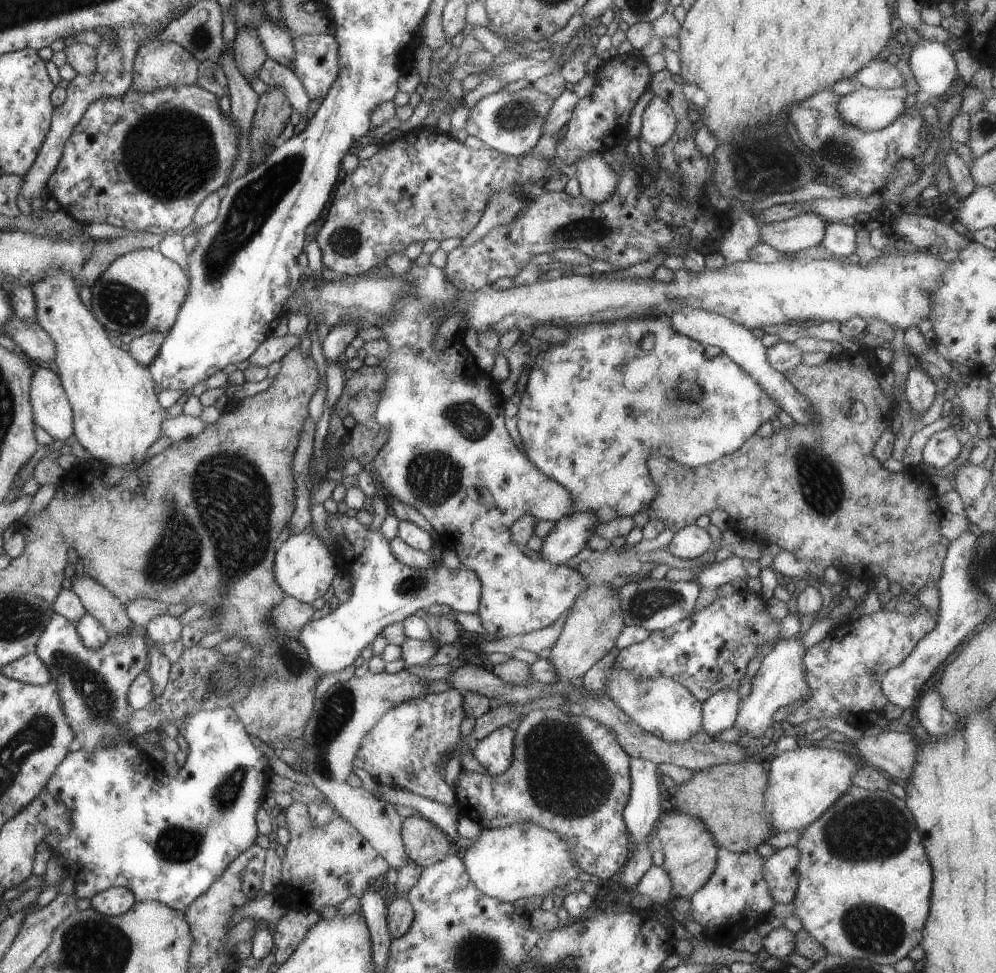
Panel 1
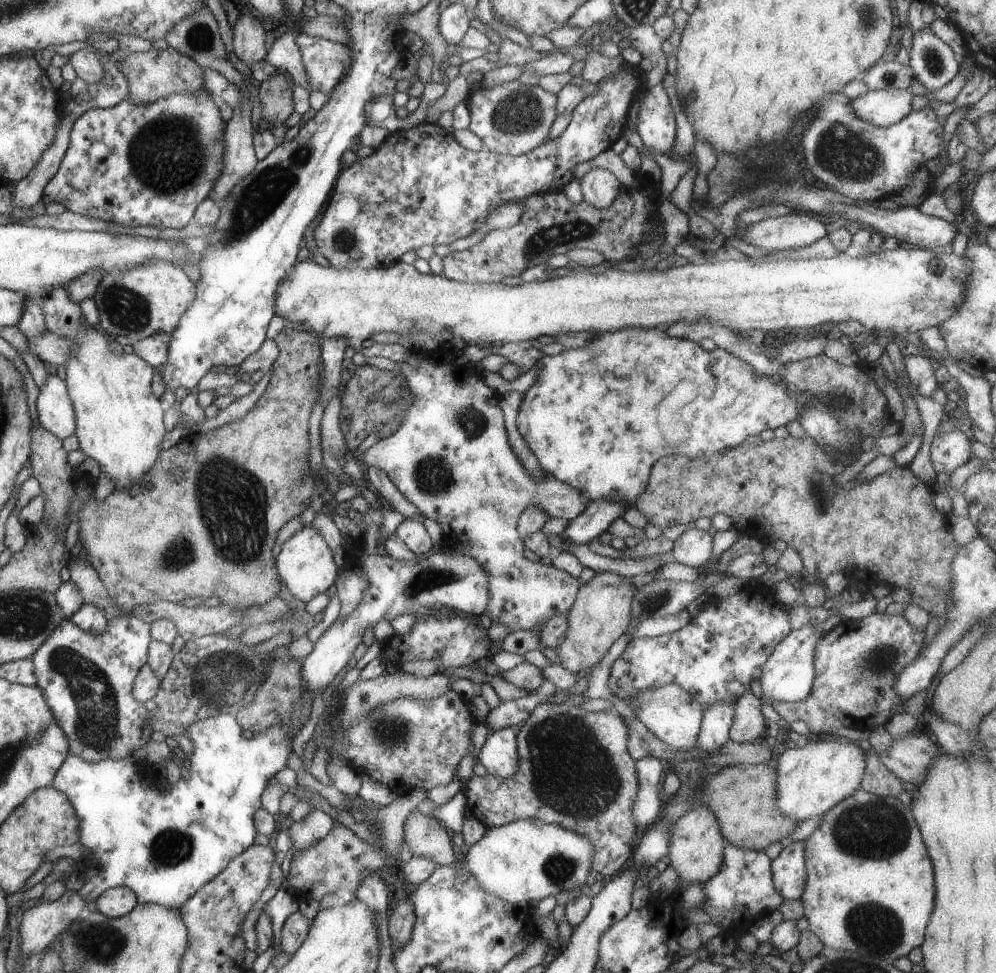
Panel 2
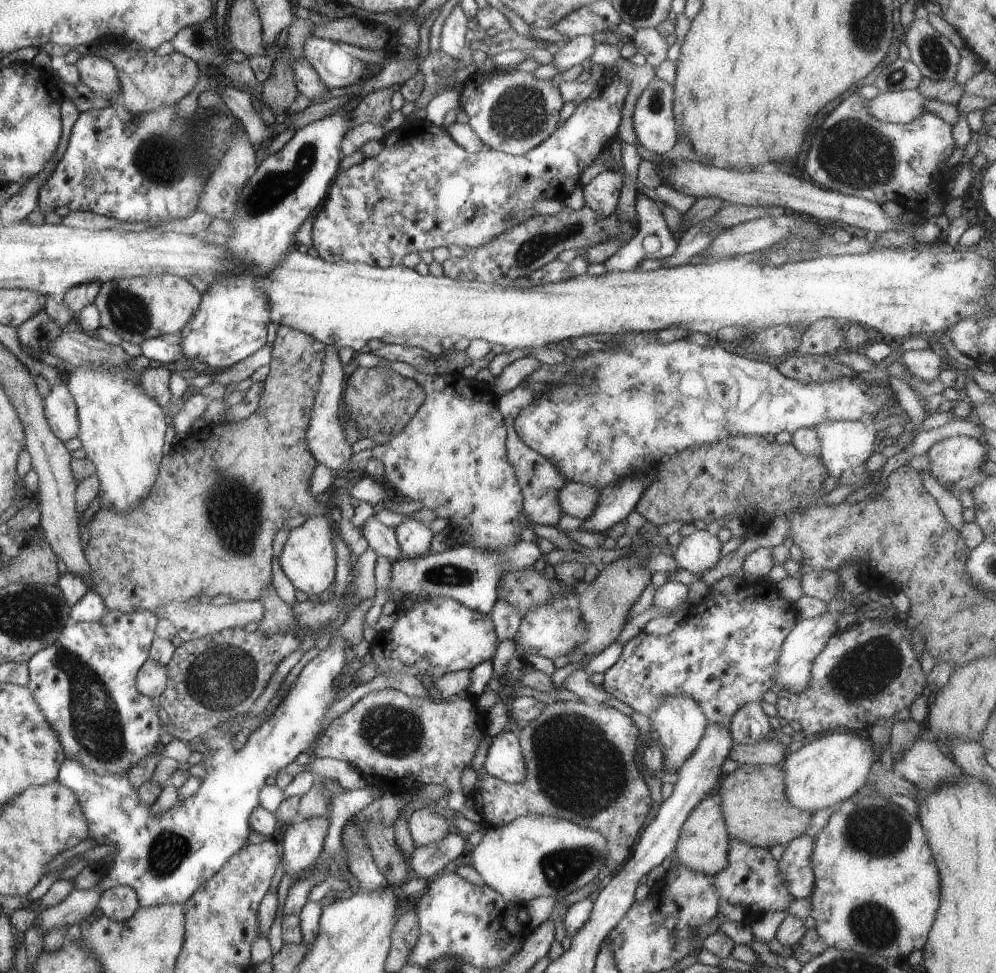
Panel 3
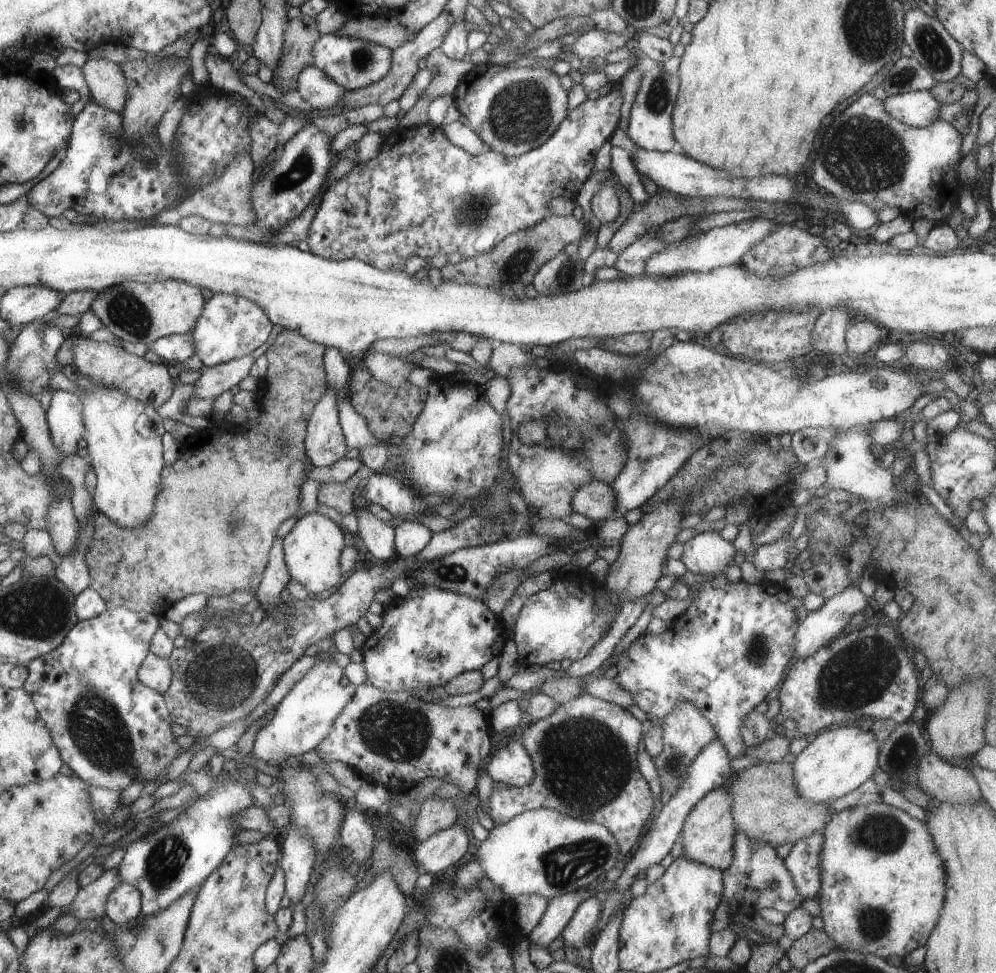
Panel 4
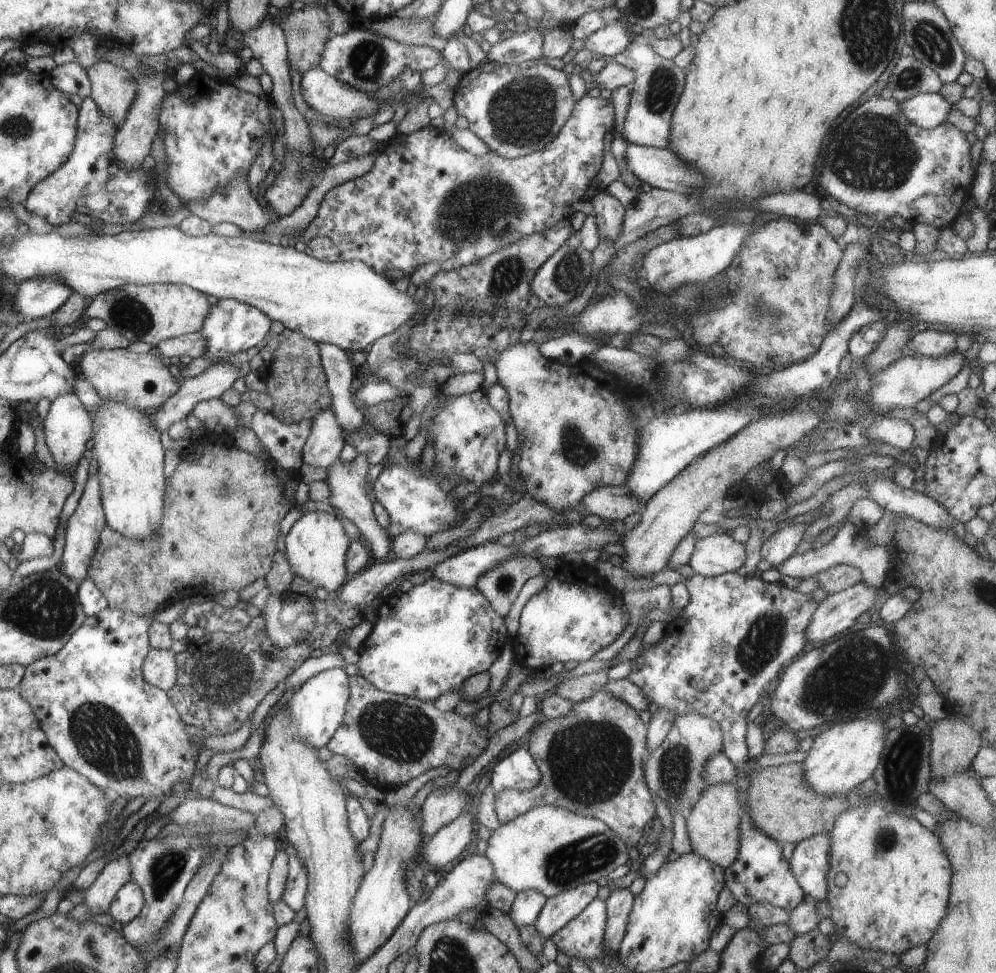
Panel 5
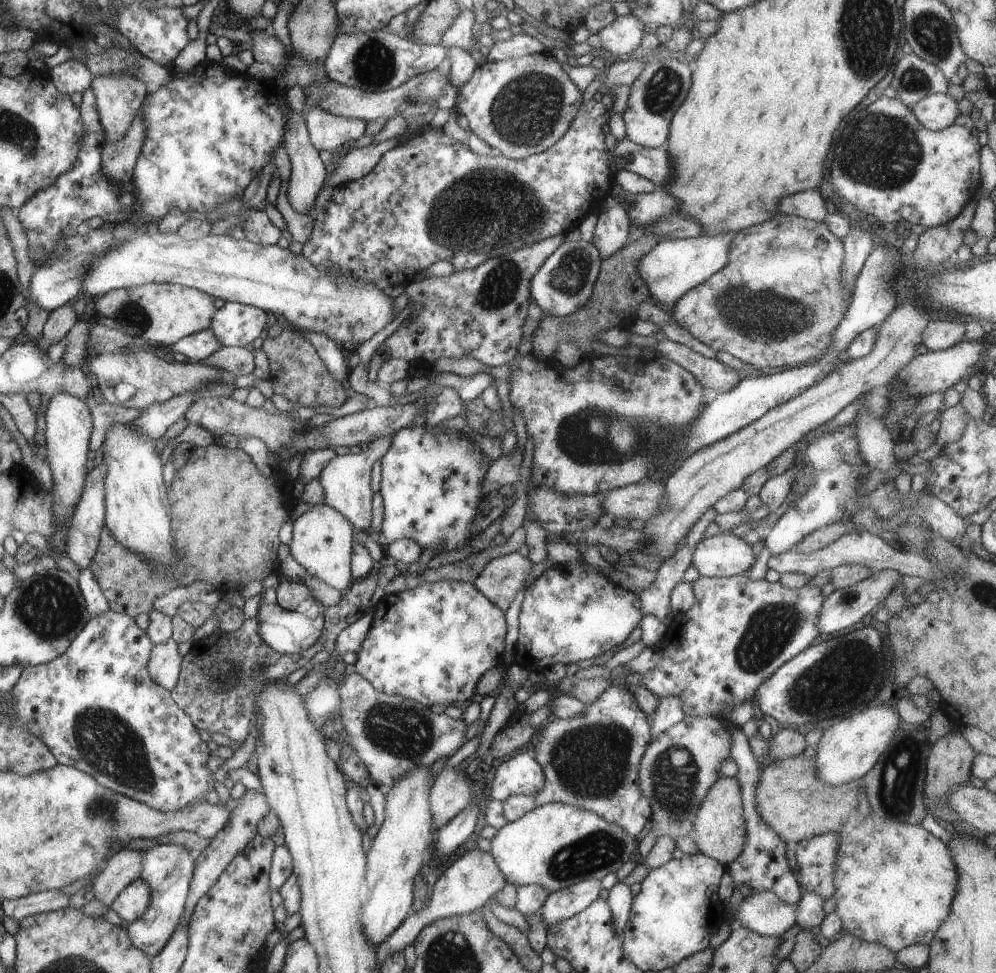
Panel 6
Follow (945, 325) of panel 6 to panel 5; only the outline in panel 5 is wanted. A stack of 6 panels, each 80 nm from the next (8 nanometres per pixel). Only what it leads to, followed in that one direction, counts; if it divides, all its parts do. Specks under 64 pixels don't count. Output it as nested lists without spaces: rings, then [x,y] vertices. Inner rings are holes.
[[[929,327],[918,332],[909,342],[909,346],[916,350],[912,355],[940,358],[955,351],[957,336],[958,332]]]

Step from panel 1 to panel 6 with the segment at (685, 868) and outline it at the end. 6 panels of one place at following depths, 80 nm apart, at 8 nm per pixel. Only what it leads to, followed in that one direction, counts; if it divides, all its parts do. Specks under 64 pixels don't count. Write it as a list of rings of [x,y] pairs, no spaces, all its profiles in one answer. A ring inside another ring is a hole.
[[[720,777],[708,791],[706,798],[697,810],[694,830],[690,835],[696,841],[700,853],[717,860],[725,867],[740,856],[746,844],[747,826],[740,783],[736,777]]]

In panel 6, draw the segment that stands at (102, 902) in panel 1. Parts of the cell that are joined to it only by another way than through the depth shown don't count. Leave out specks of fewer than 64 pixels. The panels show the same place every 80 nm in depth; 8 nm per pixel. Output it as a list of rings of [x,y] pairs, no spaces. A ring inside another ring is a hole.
[[[138,879],[124,888],[110,906],[124,923],[129,924],[138,921],[147,912],[151,902],[149,884],[144,879]]]

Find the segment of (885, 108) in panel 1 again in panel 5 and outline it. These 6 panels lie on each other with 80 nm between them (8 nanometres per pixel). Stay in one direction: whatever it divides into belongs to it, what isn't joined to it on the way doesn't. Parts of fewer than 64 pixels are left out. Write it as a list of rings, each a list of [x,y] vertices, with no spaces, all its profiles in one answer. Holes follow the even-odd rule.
[[[920,93],[915,97],[899,103],[902,113],[913,125],[923,129],[935,129],[942,123],[946,123],[946,118],[953,108],[942,93]]]

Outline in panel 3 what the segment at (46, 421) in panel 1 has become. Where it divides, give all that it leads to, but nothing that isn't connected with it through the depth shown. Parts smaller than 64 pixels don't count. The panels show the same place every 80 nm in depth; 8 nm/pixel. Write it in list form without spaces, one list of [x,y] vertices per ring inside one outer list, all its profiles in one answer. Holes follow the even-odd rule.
[[[59,383],[43,398],[45,417],[52,432],[64,443],[79,434],[79,413],[75,397],[66,384]]]

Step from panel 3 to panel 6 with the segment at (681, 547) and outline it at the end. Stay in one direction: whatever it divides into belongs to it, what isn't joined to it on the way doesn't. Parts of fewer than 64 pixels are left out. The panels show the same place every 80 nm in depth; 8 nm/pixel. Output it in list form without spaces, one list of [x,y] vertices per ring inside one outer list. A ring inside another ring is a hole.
[[[721,532],[695,546],[692,566],[702,577],[733,577],[748,574],[755,560],[752,546],[744,539]]]

